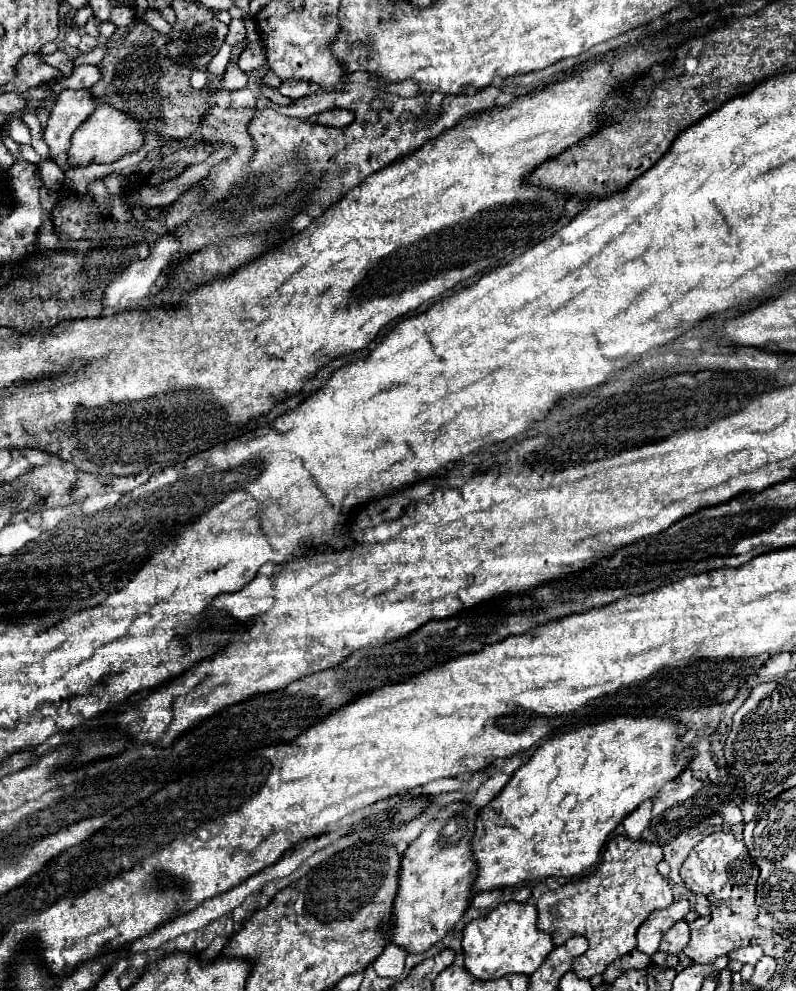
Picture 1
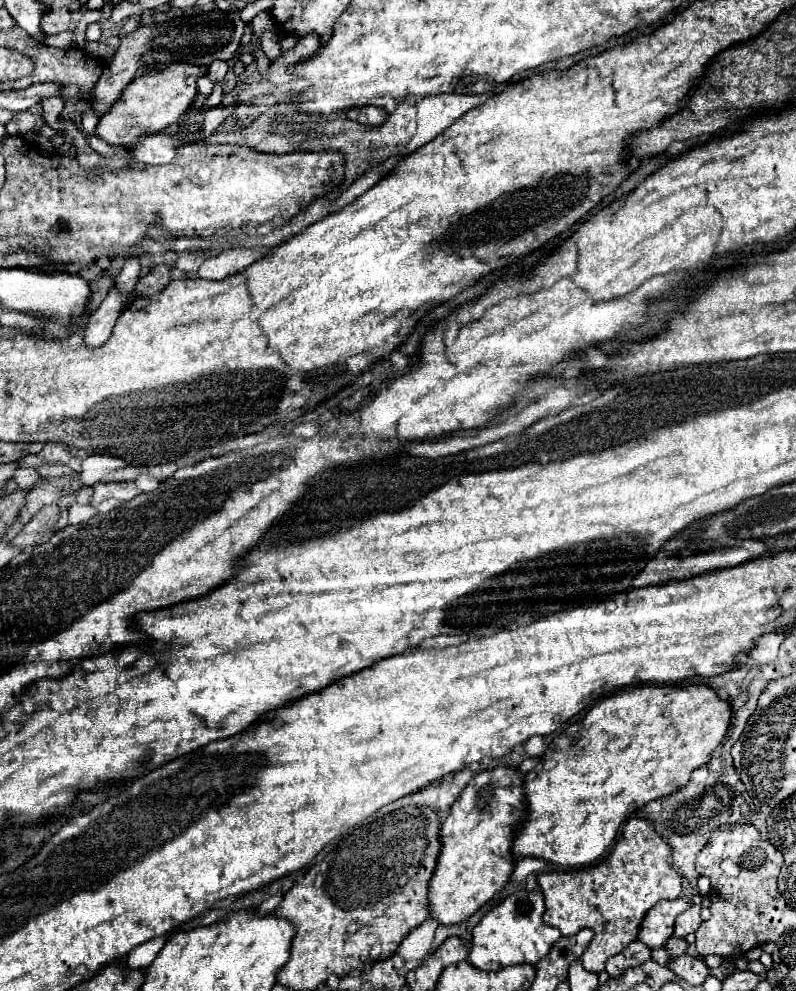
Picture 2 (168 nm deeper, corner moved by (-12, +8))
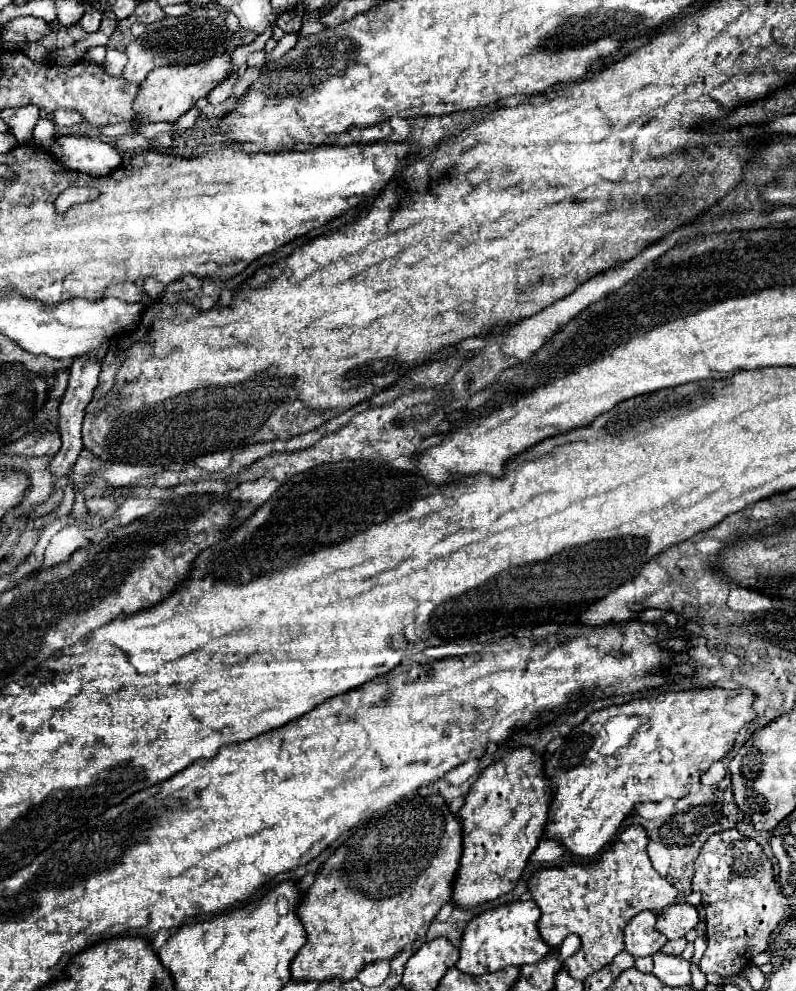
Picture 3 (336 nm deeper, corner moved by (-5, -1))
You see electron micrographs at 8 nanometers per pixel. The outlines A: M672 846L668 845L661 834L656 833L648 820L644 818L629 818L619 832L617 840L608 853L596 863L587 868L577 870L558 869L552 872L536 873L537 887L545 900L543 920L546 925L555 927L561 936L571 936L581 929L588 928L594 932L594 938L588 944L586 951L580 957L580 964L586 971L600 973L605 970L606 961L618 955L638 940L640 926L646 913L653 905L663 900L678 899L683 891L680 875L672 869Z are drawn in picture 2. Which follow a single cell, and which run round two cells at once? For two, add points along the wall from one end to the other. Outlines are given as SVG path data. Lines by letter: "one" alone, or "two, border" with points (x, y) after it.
A: one

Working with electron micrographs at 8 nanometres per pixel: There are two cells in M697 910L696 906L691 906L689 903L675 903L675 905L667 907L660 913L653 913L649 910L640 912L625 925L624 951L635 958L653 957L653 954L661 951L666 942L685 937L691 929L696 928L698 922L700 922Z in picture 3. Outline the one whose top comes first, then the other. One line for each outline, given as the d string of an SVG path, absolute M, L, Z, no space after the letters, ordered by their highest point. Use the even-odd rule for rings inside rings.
M675 903L663 912L656 913L656 928L668 941L685 937L700 922L697 910L689 903Z
M645 910L629 920L624 930L624 951L633 957L653 957L668 942L656 928L656 913Z

